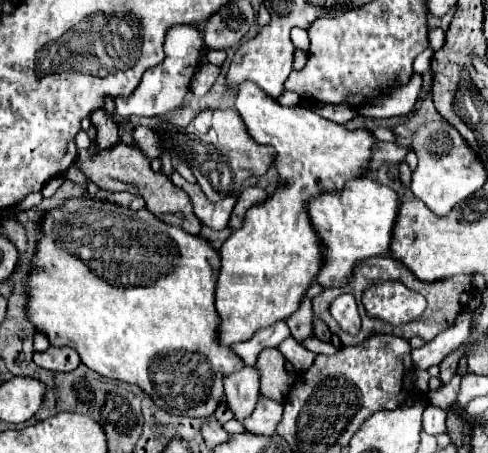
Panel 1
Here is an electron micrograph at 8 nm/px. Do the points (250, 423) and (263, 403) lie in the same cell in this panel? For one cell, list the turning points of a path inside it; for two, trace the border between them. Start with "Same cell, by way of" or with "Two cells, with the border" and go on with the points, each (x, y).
Same cell, by way of (252, 423)

